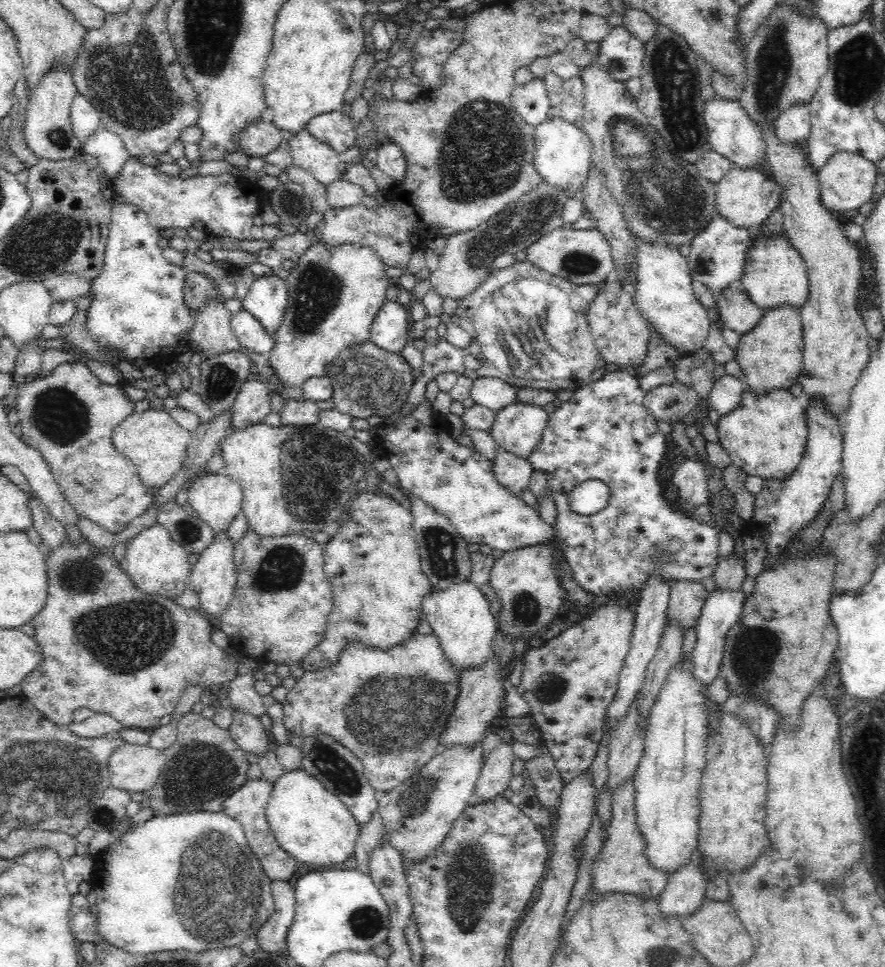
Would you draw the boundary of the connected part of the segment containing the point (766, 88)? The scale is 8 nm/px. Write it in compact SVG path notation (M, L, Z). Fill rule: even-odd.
M784 4L776 6L772 14L761 23L756 30L756 36L748 42L746 52L743 53L743 65L745 75L742 82L742 93L737 100L745 113L757 124L772 122L784 112L790 110L796 104L808 104L816 94L820 80L828 72L829 56L827 49L827 27L816 18L807 18L807 15L799 14L794 6Z

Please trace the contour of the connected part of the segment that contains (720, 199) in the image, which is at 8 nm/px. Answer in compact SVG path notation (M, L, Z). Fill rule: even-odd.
M733 166L715 184L715 205L719 216L736 227L748 229L762 222L771 213L777 202L781 201L779 192L778 184L768 173L762 170L742 170Z

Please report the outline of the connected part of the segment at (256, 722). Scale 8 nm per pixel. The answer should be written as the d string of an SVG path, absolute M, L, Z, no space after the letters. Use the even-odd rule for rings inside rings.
M234 712L229 727L233 741L247 754L262 758L272 750L272 738L260 724L260 719L252 714Z

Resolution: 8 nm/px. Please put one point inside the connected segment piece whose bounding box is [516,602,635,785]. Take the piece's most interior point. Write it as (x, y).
(567, 682)

